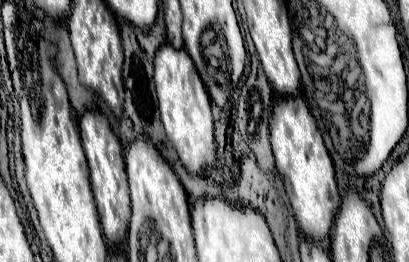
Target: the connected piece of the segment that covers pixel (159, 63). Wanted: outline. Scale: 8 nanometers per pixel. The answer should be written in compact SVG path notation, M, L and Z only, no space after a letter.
M163 44L155 54L155 86L159 98L161 120L165 126L165 134L177 150L183 166L191 174L205 174L215 162L215 136L213 136L213 116L211 116L211 98L203 80L189 58L189 54L181 48L173 48L171 44Z

